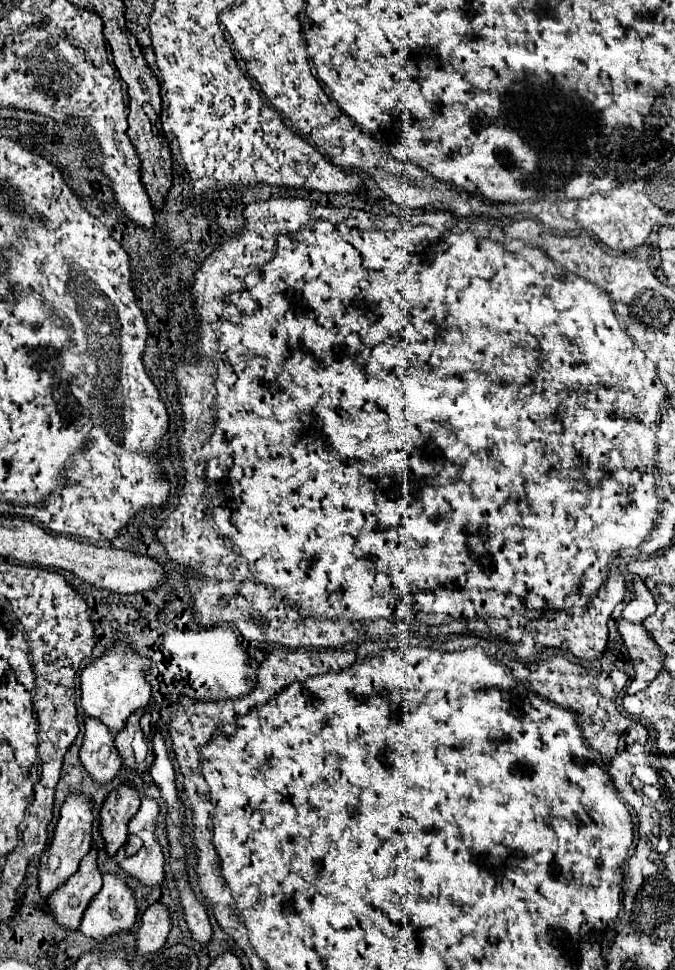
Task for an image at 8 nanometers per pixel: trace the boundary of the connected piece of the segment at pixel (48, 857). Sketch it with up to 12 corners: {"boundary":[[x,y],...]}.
{"boundary":[[69,794],[37,886],[43,898],[77,872],[91,848],[89,798]]}

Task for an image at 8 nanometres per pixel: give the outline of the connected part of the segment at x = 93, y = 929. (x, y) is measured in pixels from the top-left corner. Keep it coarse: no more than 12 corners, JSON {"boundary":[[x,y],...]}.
{"boundary":[[117,874],[89,902],[79,930],[107,942],[137,920],[133,892]]}

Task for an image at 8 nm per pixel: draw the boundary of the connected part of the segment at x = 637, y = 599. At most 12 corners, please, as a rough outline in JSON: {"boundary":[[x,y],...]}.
{"boundary":[[633,578],[633,598],[621,618],[641,624],[655,612],[653,594]]}

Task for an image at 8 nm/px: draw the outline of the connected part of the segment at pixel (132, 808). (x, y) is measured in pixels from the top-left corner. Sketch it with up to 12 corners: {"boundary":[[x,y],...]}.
{"boundary":[[121,784],[103,808],[99,832],[109,858],[135,854],[127,824],[139,808],[135,788]]}

